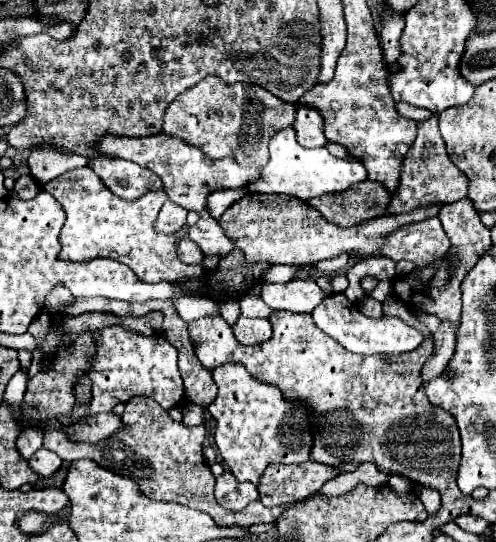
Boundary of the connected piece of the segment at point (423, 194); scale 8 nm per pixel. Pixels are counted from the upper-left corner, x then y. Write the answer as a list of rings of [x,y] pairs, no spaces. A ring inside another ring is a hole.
[[[436,117],[418,123],[418,137],[410,151],[404,157],[402,163],[402,173],[400,173],[400,185],[390,201],[388,211],[390,213],[406,213],[414,211],[418,207],[428,207],[428,205],[446,205],[458,199],[464,199],[468,193],[468,177],[448,161],[448,153],[444,149],[444,141],[440,137]]]

